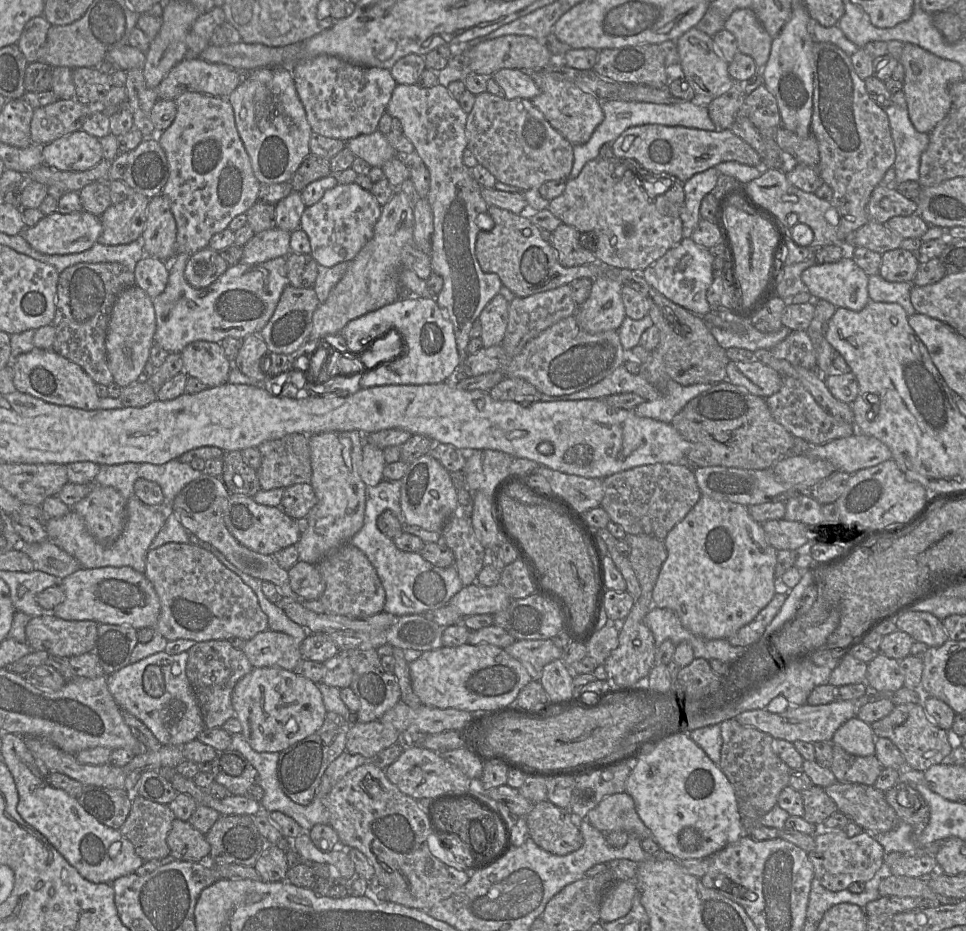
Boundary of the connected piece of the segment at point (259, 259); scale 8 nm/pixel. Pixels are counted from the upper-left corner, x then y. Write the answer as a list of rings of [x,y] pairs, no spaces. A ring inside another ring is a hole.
[[[275,227],[256,233],[243,247],[241,263],[254,265],[291,253],[288,231]]]

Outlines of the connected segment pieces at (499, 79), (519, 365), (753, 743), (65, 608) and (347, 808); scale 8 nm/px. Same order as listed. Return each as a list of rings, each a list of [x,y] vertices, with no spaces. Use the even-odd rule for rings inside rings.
[[[501,69],[492,77],[503,89],[504,97],[507,99],[524,98],[532,100],[540,93],[529,72],[518,69]]]
[[[575,316],[566,317],[542,331],[537,337],[531,339],[515,357],[509,357],[502,345],[483,347],[475,354],[470,354],[460,365],[452,379],[445,381],[458,382],[465,377],[479,376],[485,373],[500,371],[505,378],[521,378],[532,384],[540,393],[549,396],[562,396],[573,394],[588,388],[611,374],[627,360],[627,352],[623,349],[618,331],[605,331],[590,334],[582,330]]]
[[[736,719],[720,724],[722,747],[719,767],[733,786],[741,817],[758,822],[777,805],[780,792],[789,785],[790,767],[773,750],[774,738],[754,727],[741,725]]]
[[[131,567],[80,568],[59,583],[65,599],[53,610],[64,620],[93,620],[98,624],[132,626],[135,629],[156,626],[160,614],[158,595],[144,573]]]
[[[372,761],[351,770],[335,784],[326,798],[326,808],[329,811],[329,824],[338,834],[339,846],[356,848],[367,857],[386,894],[386,901],[426,912],[450,897],[470,878],[472,870],[457,870],[431,854],[427,843],[432,832],[429,813],[420,808],[417,800],[405,795],[392,784],[385,771]]]

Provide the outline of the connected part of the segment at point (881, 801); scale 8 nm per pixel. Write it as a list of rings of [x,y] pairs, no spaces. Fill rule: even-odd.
[[[836,782],[823,789],[833,799],[838,811],[846,815],[850,821],[858,824],[869,834],[888,832],[900,821],[893,808],[886,801],[884,792],[876,789],[874,786]]]

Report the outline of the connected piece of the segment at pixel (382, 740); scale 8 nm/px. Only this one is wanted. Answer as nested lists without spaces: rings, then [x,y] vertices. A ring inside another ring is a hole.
[[[379,720],[367,723],[356,721],[347,733],[345,751],[373,759],[385,748],[401,742],[401,733]]]

